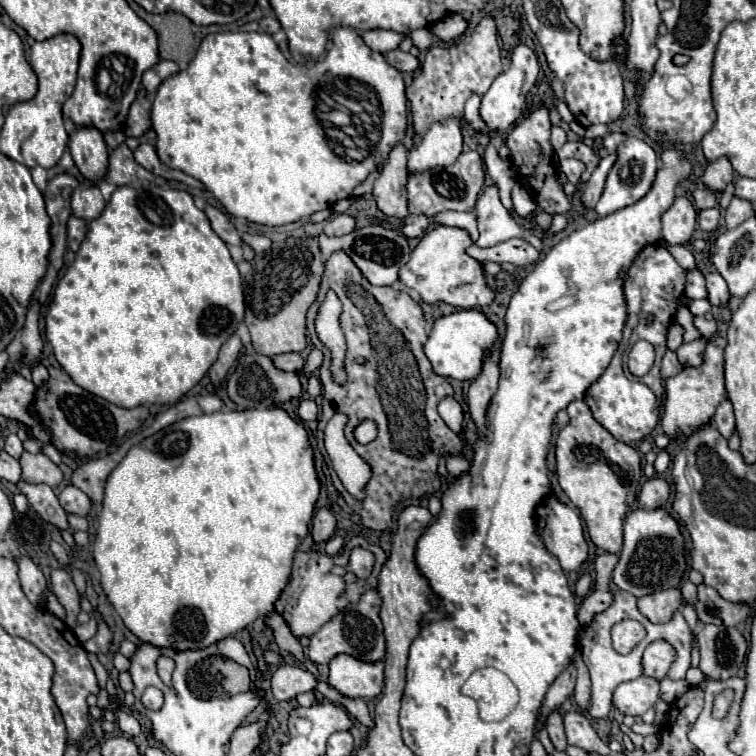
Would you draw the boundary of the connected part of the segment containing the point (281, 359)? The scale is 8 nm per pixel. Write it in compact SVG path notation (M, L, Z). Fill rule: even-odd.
M280 354L272 360L274 360L276 368L282 368L286 372L300 372L304 366L304 358L300 354Z

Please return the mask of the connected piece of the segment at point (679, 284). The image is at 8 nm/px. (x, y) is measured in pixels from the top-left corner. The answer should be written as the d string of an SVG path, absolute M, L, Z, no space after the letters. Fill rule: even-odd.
M650 244L646 246L636 260L632 262L632 266L626 272L626 280L624 280L624 292L636 294L642 298L642 312L640 312L640 322L634 328L630 340L648 340L650 344L654 344L656 348L656 364L654 370L650 372L650 376L660 376L660 360L666 352L666 330L670 320L674 318L676 310L678 310L678 296L684 290L684 278L686 278L686 270L680 268L680 264L670 256L670 252L666 252L666 248L662 248L660 244ZM648 316L654 318L652 324L648 324Z

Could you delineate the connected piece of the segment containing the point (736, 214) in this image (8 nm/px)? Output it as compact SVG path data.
M732 196L732 202L730 202L730 206L726 208L726 212L724 212L726 228L738 226L738 224L744 222L746 218L750 218L752 214L754 214L752 202L748 202L748 200L744 200L744 198L738 198L738 196Z

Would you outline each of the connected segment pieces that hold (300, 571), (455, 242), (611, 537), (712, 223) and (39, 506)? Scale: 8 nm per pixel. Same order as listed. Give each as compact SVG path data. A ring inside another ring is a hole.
M366 544L366 548L376 556L374 572L366 580L358 580L358 578L350 580L348 576L340 578L340 576L332 574L330 570L334 564L338 564L338 556L334 558L334 556L322 556L318 552L300 552L300 550L296 552L290 582L282 590L280 598L276 600L276 612L282 614L282 618L288 622L288 626L296 638L312 636L314 632L318 632L318 628L322 628L326 622L330 622L336 616L336 612L340 612L348 604L354 604L364 590L378 586L378 574L382 570L382 566L386 564L386 554L380 546Z
M452 226L432 228L412 250L410 262L400 272L400 282L414 288L426 304L446 302L450 306L466 310L492 304L496 294L486 280L484 268L478 260L474 260L466 252L466 248L472 244L474 242L464 228L452 228Z
M574 400L568 404L570 422L564 426L556 440L556 472L562 490L580 510L590 540L610 554L620 554L622 548L622 522L626 512L630 512L636 502L638 484L642 476L638 452L610 436L602 424L598 424L584 400Z
M708 208L708 210L698 212L698 224L706 232L716 230L720 226L720 220L722 220L722 214L720 214L718 208Z
M18 482L18 488L22 494L28 496L30 506L52 526L56 526L58 530L68 530L68 514L62 510L56 494L52 492L50 486L46 484L26 484L26 482Z

